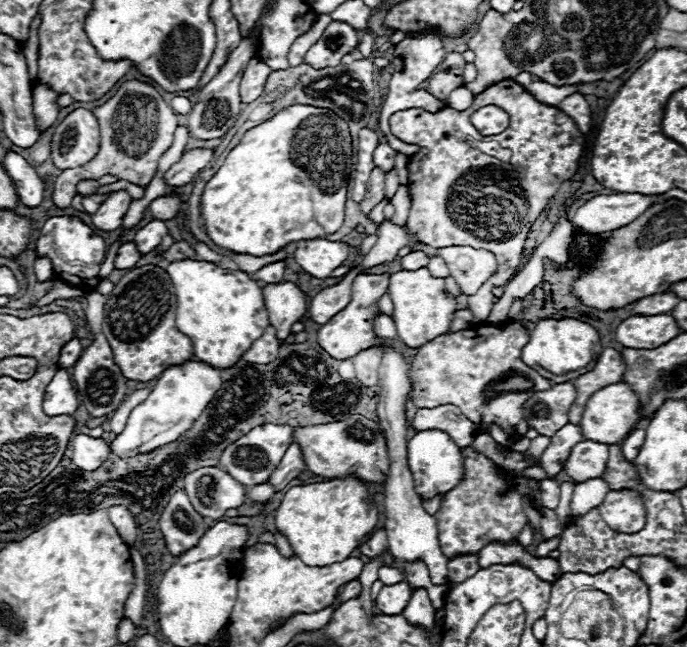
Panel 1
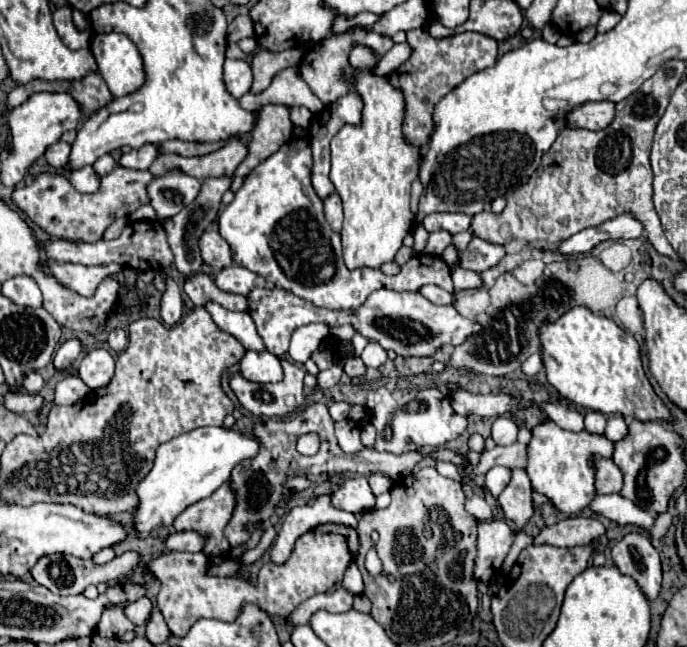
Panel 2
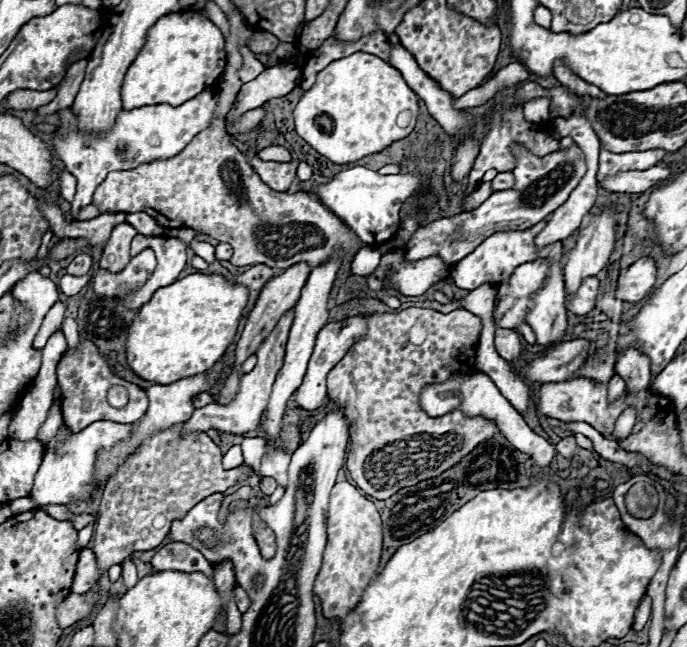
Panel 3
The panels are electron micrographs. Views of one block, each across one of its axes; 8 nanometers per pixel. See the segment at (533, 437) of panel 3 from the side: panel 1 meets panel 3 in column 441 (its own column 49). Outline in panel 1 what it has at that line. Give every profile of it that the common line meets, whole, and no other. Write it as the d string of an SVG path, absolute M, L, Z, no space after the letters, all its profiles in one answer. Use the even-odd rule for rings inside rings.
M60 368L52 382L46 386L44 394L44 412L48 416L60 416L60 414L74 414L78 408L78 398L76 398L76 388L72 386L70 372Z

